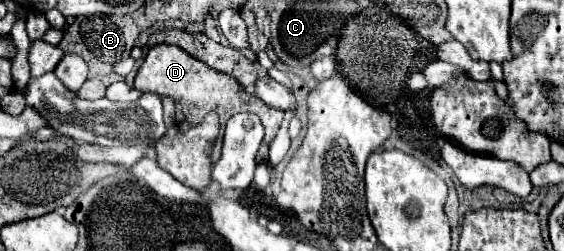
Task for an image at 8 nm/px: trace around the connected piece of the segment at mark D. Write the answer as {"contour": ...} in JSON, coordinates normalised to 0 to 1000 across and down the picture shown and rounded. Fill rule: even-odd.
{"contour":[[[273,179],[245,275],[238,347],[252,371],[266,363],[266,371],[277,371],[284,386],[305,386],[312,410],[312,498],[323,522],[333,522],[337,506],[351,498],[362,474],[362,458],[372,442],[387,450],[394,506],[401,498],[408,458],[418,458],[429,442],[454,450],[472,514],[468,570],[465,570],[457,625],[454,625],[457,649],[468,649],[475,633],[475,578],[486,554],[486,538],[504,474],[504,450],[496,434],[479,434],[475,418],[465,418],[465,402],[450,378],[440,378],[422,339],[422,323],[415,323],[411,307],[401,307],[397,291],[372,275],[369,259],[358,259],[351,235],[337,227],[326,195],[316,195],[312,179]]]}

